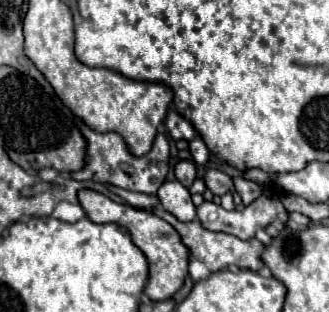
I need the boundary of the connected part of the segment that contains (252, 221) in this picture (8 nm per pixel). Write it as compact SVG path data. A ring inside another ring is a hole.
M261 194L243 210L225 210L221 204L203 202L197 208L203 228L213 232L227 232L241 240L251 240L257 230L267 228L275 220L289 224L289 212L275 194Z

